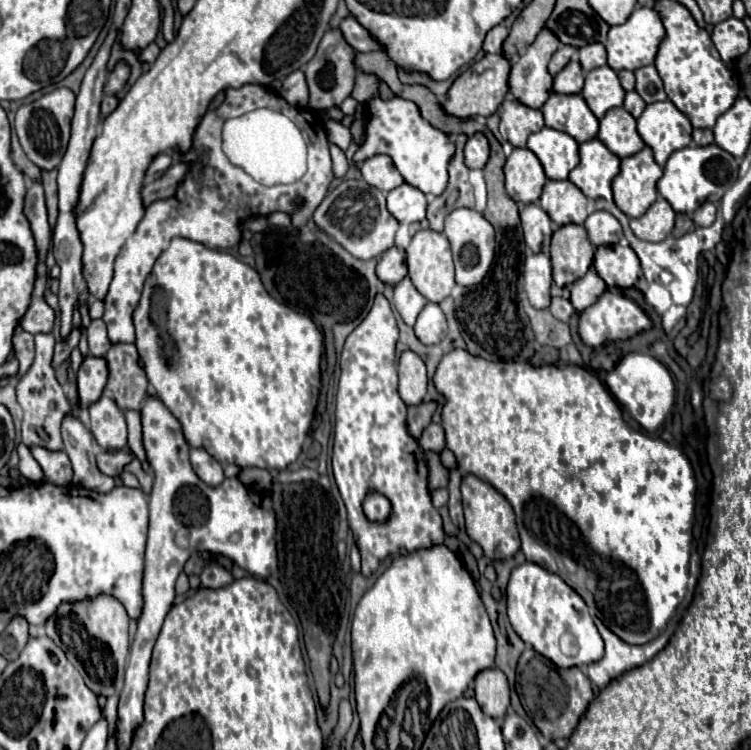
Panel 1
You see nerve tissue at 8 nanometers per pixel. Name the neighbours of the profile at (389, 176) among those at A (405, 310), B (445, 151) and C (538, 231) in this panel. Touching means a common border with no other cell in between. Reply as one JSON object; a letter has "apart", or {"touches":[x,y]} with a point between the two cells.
{"A":"apart","B":{"touches":[392,162]},"C":"apart"}

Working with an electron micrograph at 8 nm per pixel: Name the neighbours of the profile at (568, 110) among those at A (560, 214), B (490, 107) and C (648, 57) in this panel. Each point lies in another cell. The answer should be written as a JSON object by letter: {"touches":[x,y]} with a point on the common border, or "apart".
{"A":"apart","B":"apart","C":"apart"}

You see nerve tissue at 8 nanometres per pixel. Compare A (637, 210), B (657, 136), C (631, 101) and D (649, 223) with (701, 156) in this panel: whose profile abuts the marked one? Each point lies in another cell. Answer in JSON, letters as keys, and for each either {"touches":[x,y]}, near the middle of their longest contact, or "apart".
{"A":{"touches":[658,180]},"B":{"touches":[672,152]},"C":"apart","D":{"touches":[668,203]}}

